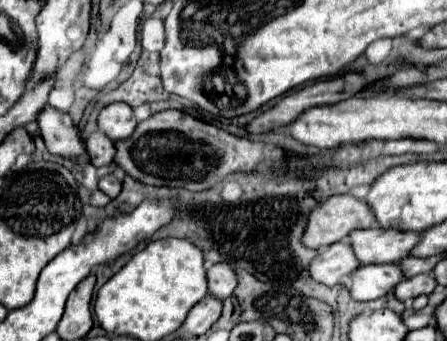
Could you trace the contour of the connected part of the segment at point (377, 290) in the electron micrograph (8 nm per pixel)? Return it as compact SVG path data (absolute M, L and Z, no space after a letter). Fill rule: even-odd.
M369 264L351 274L349 292L355 300L377 300L395 290L405 280L401 266L397 264Z

